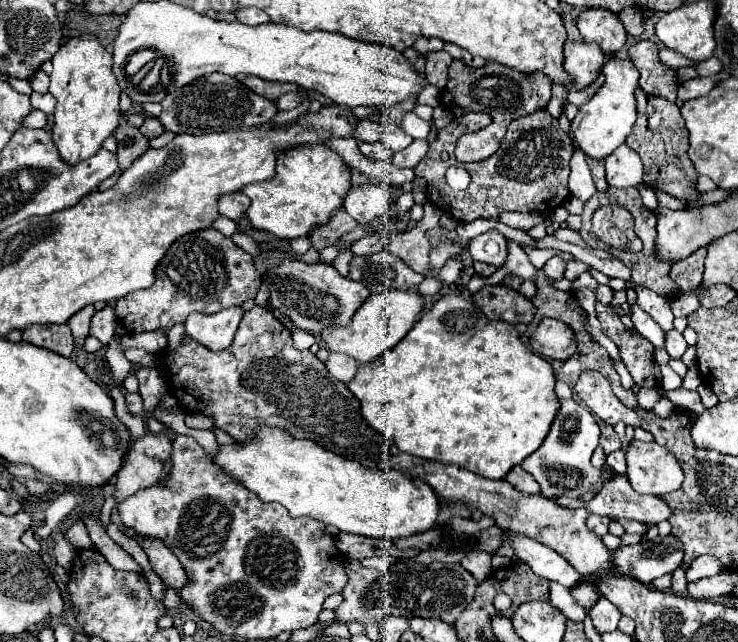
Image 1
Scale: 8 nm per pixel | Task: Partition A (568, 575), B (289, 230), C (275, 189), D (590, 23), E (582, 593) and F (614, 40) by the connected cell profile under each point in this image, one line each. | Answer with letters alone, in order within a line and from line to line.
A
B C
D F
E

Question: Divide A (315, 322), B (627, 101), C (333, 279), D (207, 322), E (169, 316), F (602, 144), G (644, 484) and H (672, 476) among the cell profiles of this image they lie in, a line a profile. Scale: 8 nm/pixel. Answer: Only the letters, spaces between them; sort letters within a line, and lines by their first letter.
A C
B F
D
E
G H

